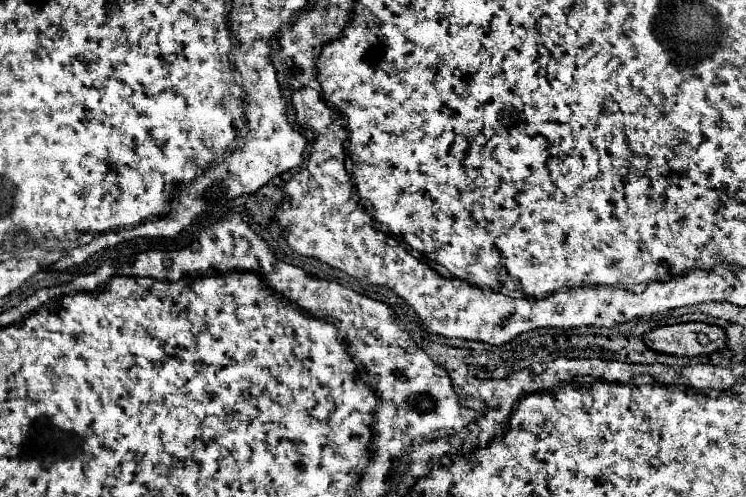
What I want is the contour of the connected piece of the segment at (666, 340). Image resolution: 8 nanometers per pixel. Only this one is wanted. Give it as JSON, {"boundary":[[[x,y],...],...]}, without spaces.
{"boundary":[[[679,323],[669,327],[657,327],[643,335],[645,345],[657,353],[699,357],[711,355],[725,347],[725,331],[707,323]]]}

